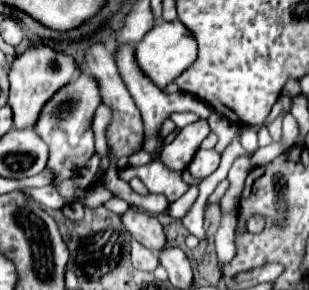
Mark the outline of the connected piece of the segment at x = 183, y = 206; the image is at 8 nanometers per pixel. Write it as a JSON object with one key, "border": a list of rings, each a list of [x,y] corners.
{"border":[[[188,190],[180,200],[176,200],[176,202],[170,204],[168,214],[170,214],[172,218],[176,218],[176,220],[182,220],[182,218],[190,212],[192,204],[196,202],[196,198],[198,198],[198,192],[196,192],[196,190]]]}

